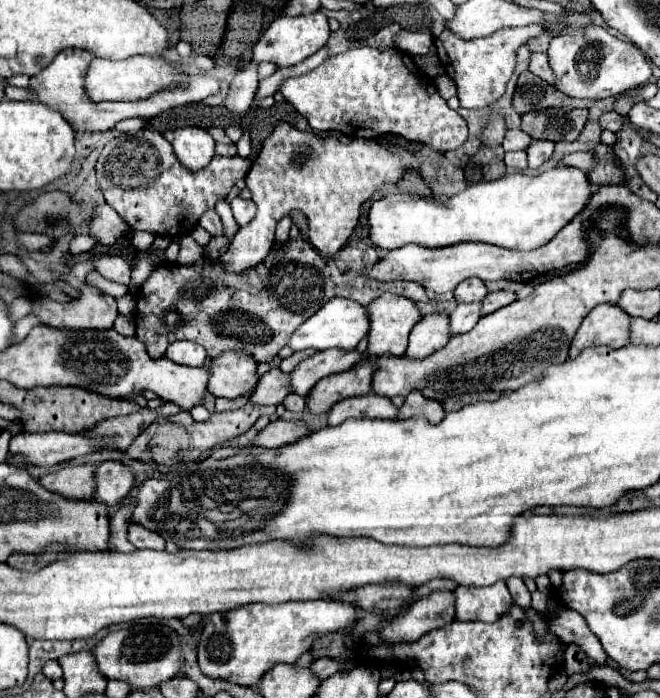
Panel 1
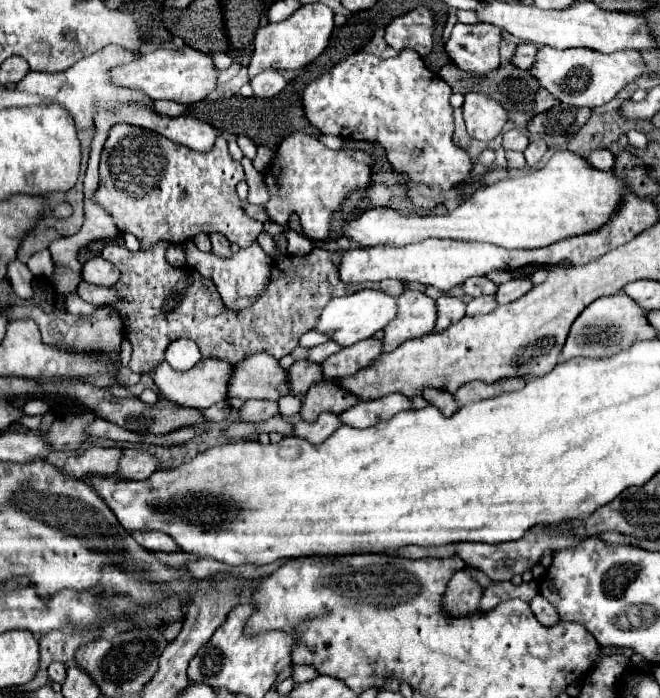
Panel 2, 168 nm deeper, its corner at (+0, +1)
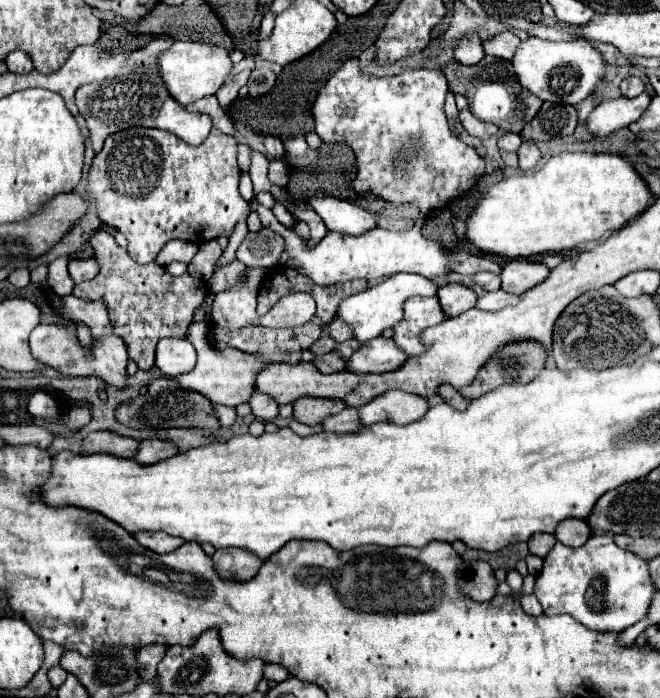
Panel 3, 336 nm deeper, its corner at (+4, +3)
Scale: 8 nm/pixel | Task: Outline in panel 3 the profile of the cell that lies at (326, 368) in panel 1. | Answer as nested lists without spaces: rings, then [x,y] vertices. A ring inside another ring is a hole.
[[[378,336],[362,344],[346,360],[346,370],[352,374],[380,374],[402,366],[404,360],[406,354],[400,348],[396,348],[396,344],[390,338]]]

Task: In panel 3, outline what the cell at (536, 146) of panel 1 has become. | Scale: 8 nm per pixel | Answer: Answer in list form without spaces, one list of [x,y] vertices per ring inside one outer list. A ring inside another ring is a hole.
[[[524,142],[518,148],[518,158],[520,158],[520,170],[532,170],[540,162],[540,150],[534,142]]]

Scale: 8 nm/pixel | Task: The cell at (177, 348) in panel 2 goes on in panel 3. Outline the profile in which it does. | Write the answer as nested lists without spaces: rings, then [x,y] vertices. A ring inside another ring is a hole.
[[[162,338],[156,348],[156,366],[168,374],[184,374],[196,366],[196,350],[186,338]]]

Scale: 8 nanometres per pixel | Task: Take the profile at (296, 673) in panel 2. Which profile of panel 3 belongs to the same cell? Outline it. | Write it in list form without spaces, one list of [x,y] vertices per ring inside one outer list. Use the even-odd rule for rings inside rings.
[[[266,664],[264,668],[264,678],[266,680],[276,680],[276,682],[284,682],[290,676],[290,672],[284,666],[278,664]]]

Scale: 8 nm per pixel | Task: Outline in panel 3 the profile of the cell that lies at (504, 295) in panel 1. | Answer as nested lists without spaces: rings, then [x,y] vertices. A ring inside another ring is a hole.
[[[510,260],[502,270],[502,290],[508,294],[522,294],[540,284],[548,276],[548,268],[540,262]]]

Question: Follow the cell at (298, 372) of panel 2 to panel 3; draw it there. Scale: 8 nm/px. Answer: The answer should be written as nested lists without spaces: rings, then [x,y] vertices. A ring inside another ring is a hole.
[[[334,352],[316,356],[314,362],[316,362],[316,366],[318,366],[318,370],[320,370],[322,374],[332,374],[332,372],[338,372],[338,370],[344,370],[344,368],[346,368],[346,360],[340,358],[340,356],[334,354]]]

